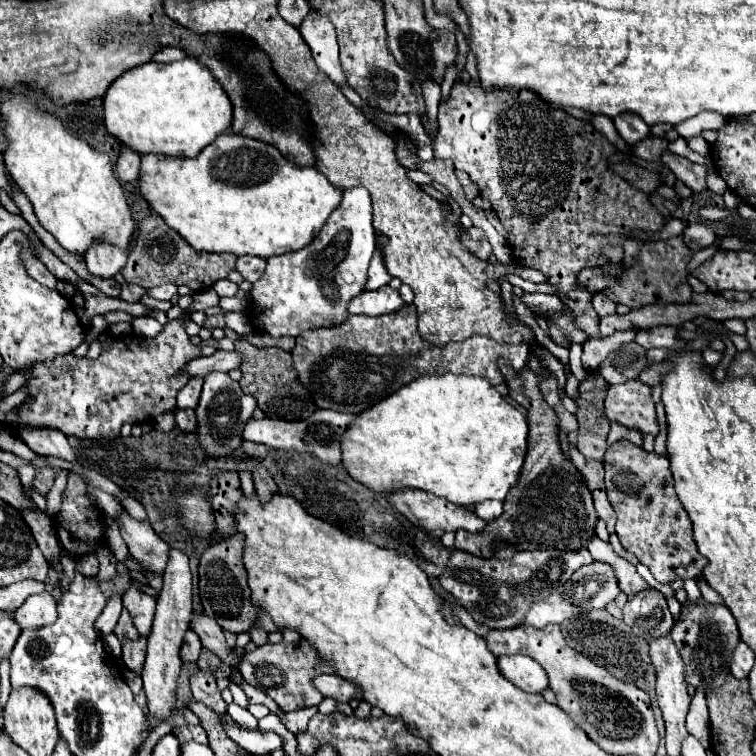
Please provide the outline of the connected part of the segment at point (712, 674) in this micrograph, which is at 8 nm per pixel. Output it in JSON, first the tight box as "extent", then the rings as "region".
{"extent":[671,598,739,688],"region":[[[703,598],[685,600],[681,614],[671,628],[671,638],[685,664],[685,684],[693,688],[719,688],[727,674],[735,646],[739,644],[739,630],[733,614],[725,604],[709,604]]]}

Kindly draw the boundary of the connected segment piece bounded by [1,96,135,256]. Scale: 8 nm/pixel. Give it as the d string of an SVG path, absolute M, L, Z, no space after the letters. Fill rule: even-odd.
M13 96L1 106L7 120L9 148L5 166L11 180L33 204L41 226L69 252L85 254L95 240L105 240L121 250L129 248L135 232L123 188L119 186L107 154L93 150L87 142L69 134L63 124L39 110L23 96Z

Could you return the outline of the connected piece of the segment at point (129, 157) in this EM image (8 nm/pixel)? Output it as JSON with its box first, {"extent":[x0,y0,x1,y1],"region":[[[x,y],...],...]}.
{"extent":[117,148,141,182],"region":[[[123,148],[117,160],[117,176],[125,182],[133,182],[139,176],[139,166],[141,166],[141,154],[137,154],[131,148]]]}

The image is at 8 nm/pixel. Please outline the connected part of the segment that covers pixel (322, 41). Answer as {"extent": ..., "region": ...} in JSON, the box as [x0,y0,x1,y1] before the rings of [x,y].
{"extent":[299,10,345,82],"region":[[[309,10],[305,20],[299,26],[301,36],[309,44],[313,58],[317,66],[333,80],[333,82],[345,82],[345,74],[341,72],[339,64],[339,50],[337,50],[337,38],[335,28],[327,16],[319,16],[317,10]]]}

